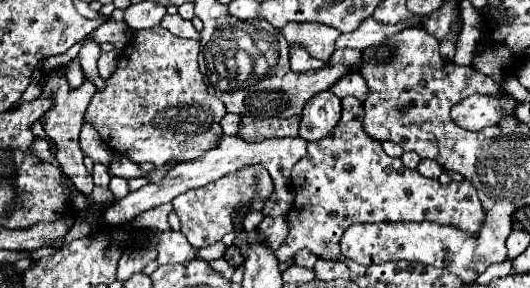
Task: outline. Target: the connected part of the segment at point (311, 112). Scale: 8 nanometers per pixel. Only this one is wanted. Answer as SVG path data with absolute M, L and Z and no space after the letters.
M330 90L318 92L316 96L312 96L306 102L306 106L302 110L300 136L310 142L326 138L338 124L340 116L342 116L340 98L336 98Z

